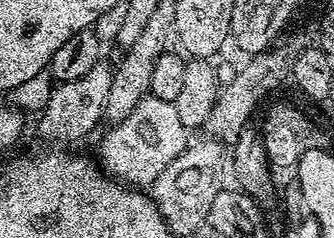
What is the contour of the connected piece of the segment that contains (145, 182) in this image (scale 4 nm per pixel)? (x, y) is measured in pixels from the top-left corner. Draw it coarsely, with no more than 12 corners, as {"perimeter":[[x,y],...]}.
{"perimeter":[[140,98],[98,148],[107,176],[149,189],[188,145],[174,102]]}

